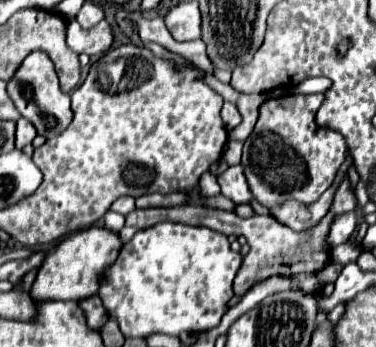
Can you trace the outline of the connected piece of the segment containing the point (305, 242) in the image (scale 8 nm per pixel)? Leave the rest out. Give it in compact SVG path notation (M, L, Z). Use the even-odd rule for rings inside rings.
M345 175L341 185L335 191L335 197L333 197L333 203L331 203L331 209L327 211L327 215L315 227L299 231L299 233L293 231L291 227L275 221L271 215L251 215L247 219L239 219L237 215L233 215L233 211L219 211L219 227L213 227L213 231L226 236L239 233L247 239L247 243L251 247L251 251L243 259L243 265L233 281L233 293L237 297L243 297L255 283L261 283L269 277L293 277L299 273L321 271L331 261L331 247L327 243L329 227L337 215L355 211L357 209L355 201L357 201L357 197L351 189L349 177Z

